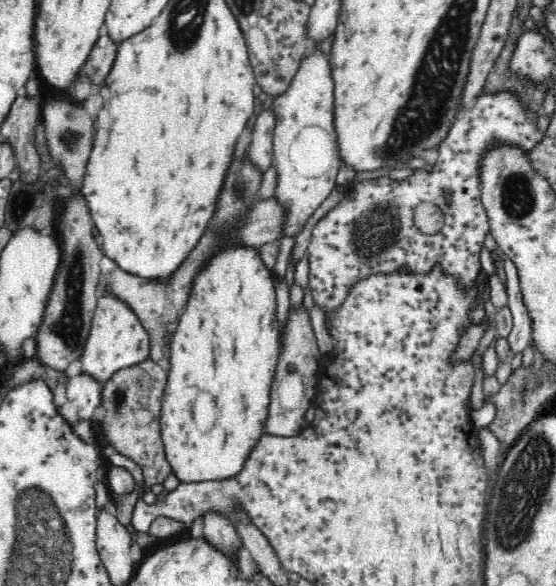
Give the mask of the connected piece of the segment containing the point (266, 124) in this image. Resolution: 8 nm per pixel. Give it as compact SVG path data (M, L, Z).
M269 107L257 116L253 126L252 138L247 154L253 163L259 165L264 172L274 162L273 158L273 134L277 122L277 115L273 107Z

